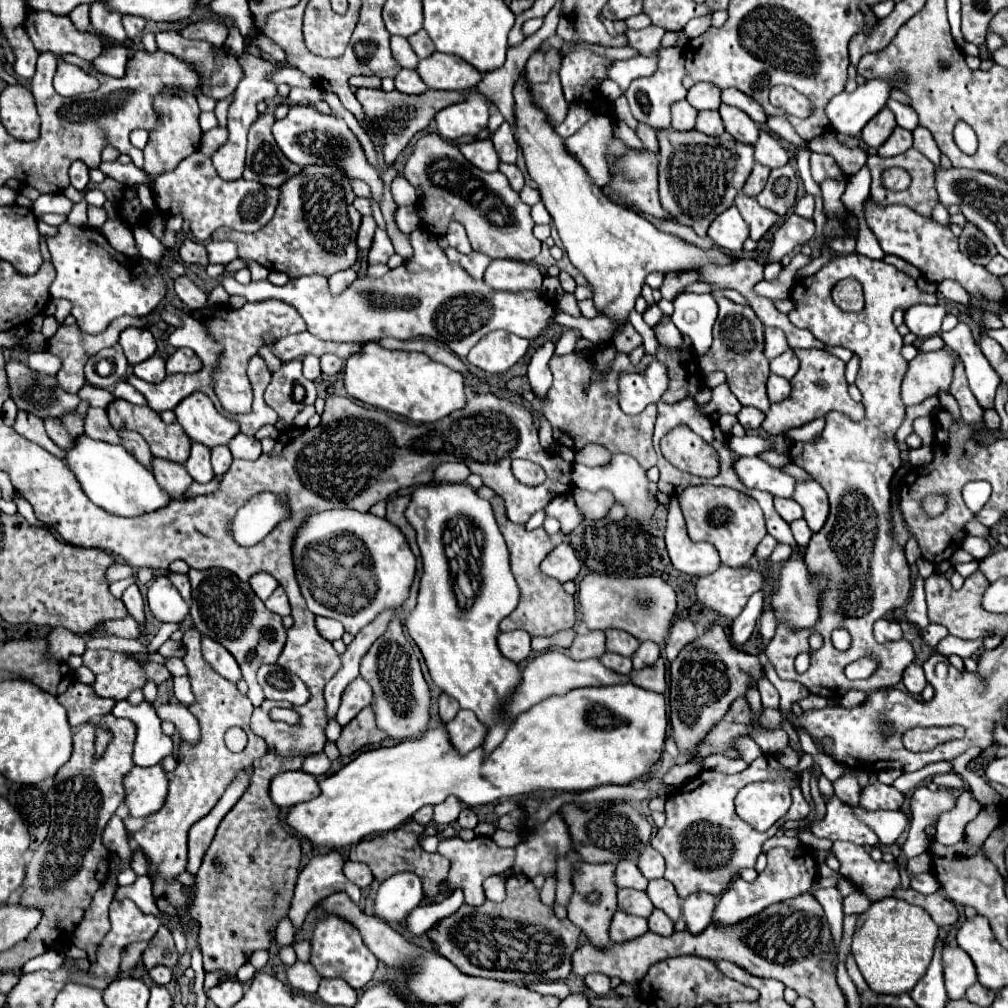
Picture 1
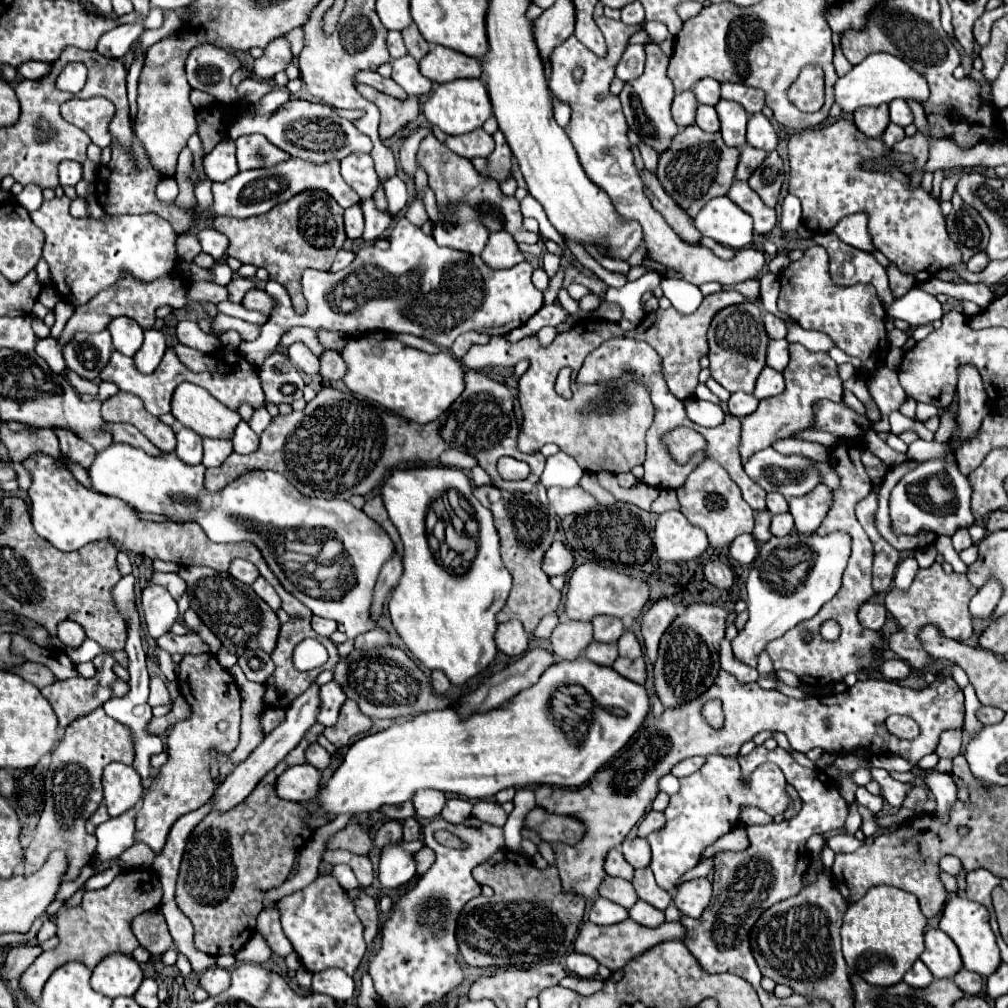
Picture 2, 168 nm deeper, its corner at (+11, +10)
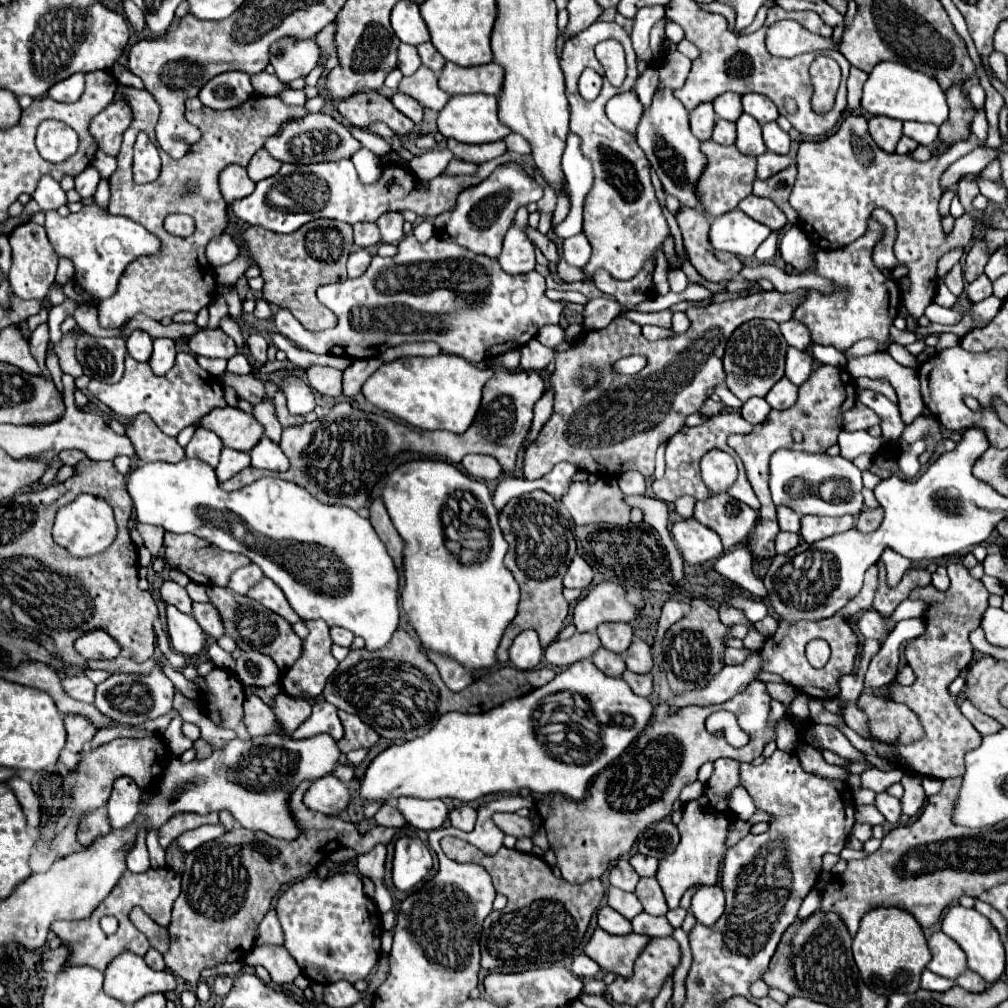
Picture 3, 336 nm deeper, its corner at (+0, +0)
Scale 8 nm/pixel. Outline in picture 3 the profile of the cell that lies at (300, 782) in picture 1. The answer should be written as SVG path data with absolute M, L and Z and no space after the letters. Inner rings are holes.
M324 775L304 793L304 805L324 815L338 815L348 805L348 787L334 775Z

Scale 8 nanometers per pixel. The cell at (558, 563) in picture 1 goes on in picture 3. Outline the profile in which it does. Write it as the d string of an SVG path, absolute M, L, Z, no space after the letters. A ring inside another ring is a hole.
M574 555L566 575L564 575L564 587L578 587L578 589L586 589L592 583L592 569L590 565L580 557Z

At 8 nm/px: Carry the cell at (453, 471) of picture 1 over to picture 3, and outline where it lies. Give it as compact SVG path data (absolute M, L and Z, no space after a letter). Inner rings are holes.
M466 455L460 461L460 465L468 475L472 475L476 479L484 479L484 481L496 479L502 473L502 467L490 455Z

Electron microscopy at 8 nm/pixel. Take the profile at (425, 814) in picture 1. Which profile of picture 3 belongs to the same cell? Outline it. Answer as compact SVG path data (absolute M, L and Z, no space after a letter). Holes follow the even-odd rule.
M382 805L380 811L374 815L374 819L378 825L384 825L384 827L404 827L406 825L404 815L400 815L400 811L394 805Z

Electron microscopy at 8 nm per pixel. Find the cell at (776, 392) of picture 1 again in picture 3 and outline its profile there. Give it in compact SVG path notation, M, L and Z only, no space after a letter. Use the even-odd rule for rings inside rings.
M782 377L764 397L772 409L788 409L798 399L798 387L790 383L786 377Z

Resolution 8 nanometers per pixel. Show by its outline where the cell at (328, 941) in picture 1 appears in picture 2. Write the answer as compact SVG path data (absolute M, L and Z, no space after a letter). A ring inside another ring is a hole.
M329 873L319 875L311 885L283 897L277 903L281 913L281 927L285 937L291 941L305 969L311 973L339 967L347 975L353 975L365 955L363 925L355 913L355 907L347 891Z

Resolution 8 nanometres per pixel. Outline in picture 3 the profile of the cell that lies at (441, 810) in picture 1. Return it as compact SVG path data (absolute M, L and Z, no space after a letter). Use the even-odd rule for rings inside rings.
M404 797L398 799L398 809L406 817L406 821L422 831L432 831L440 829L442 823L448 817L448 807L440 799L424 801L424 799L414 799L414 797Z

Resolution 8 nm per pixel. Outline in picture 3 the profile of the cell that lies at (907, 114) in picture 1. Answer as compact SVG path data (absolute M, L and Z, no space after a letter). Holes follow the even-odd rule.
M908 121L908 123L904 123L904 135L918 141L920 145L932 145L932 141L938 139L938 127L930 125L930 123Z

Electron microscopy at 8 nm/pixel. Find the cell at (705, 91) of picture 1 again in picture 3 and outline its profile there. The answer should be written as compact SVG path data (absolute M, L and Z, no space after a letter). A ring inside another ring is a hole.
M724 93L718 95L714 101L714 111L720 119L726 121L736 121L742 115L742 105L740 105L740 95L738 93Z

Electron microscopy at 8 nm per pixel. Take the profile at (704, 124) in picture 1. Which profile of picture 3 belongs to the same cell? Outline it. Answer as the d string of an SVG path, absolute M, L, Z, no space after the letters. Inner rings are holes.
M718 119L716 125L714 125L712 139L714 139L716 143L720 143L720 145L732 145L734 139L736 139L736 125L730 123L730 121Z

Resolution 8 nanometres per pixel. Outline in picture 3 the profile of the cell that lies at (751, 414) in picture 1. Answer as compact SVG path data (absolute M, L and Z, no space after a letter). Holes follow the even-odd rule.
M752 397L752 399L748 399L748 401L742 405L740 413L742 413L742 417L744 417L748 423L758 425L758 423L762 423L762 421L768 417L770 405L766 403L766 399Z

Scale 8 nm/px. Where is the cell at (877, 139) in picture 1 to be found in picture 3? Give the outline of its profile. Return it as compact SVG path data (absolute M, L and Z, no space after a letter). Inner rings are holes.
M870 117L868 131L880 149L884 149L886 153L894 153L894 147L902 137L902 123L898 119Z

